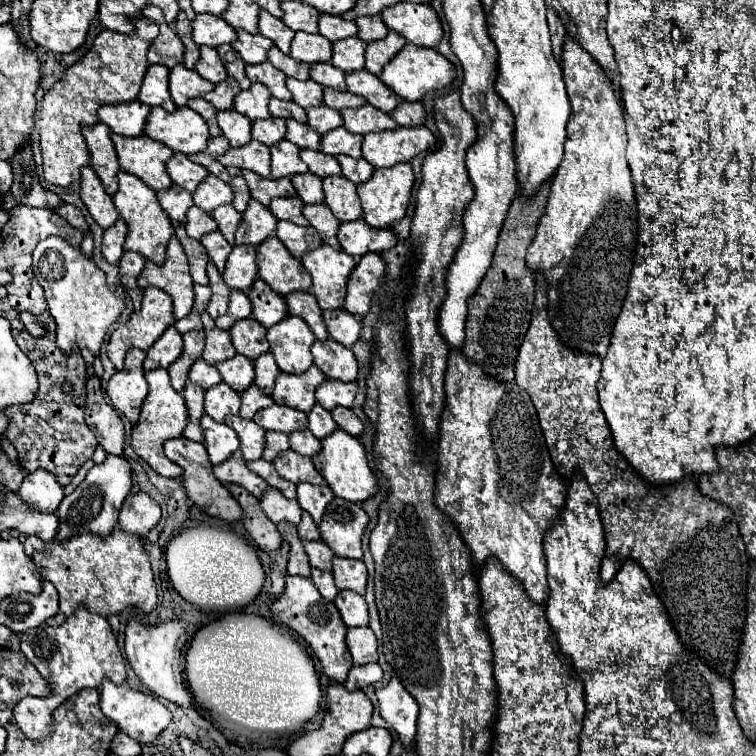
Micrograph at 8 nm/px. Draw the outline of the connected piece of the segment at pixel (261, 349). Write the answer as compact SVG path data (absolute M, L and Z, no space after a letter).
M250 317L236 321L230 329L230 335L236 351L252 361L270 349L266 341L266 329Z

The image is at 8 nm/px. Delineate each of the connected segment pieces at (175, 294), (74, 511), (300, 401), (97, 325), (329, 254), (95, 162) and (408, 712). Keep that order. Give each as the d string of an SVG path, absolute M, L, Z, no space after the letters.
M176 237L168 241L164 265L148 261L138 279L138 285L140 287L154 285L166 291L174 303L174 319L182 319L190 313L194 305L194 281L190 279L186 253L182 251L182 245L178 243Z
M108 455L102 465L94 465L86 479L74 489L72 495L66 495L56 509L56 515L60 519L58 535L56 539L64 541L72 535L80 533L98 533L98 535L108 535L114 525L118 523L118 511L122 501L132 489L132 469L130 463L122 455Z
M312 365L308 371L300 375L280 373L272 397L278 405L288 405L308 413L316 403L314 393L324 383L324 379L326 379L324 373L316 365Z
M58 235L42 239L42 243L36 245L32 259L34 275L44 289L50 315L58 325L58 347L64 353L70 353L74 347L88 347L94 355L98 355L108 327L116 323L124 311L124 299L106 283L106 273L96 267L92 257L84 255Z
M322 245L306 253L302 263L312 277L312 295L320 309L340 309L346 297L346 279L356 267L354 257Z
M98 123L94 127L86 127L82 131L82 135L86 137L86 143L88 143L92 169L102 179L106 193L114 195L118 191L118 177L116 175L120 171L120 163L116 159L116 151L112 145L110 127L106 127L104 123Z
M392 677L386 687L378 687L376 697L380 703L382 719L398 733L402 745L408 749L414 743L416 735L416 719L418 719L416 699L404 689L398 677Z

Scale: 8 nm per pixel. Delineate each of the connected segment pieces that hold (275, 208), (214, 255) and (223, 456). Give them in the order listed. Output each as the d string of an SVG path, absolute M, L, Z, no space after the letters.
M290 197L290 199L272 199L272 203L268 205L268 209L274 213L276 219L282 219L282 221L292 221L296 225L304 225L308 227L308 219L302 215L302 199L298 197Z
M214 231L214 233L208 233L200 239L200 243L206 247L210 259L216 263L218 271L222 273L224 271L224 265L226 265L226 259L232 251L232 245L224 239L224 235L220 231Z
M204 415L200 423L204 429L204 445L206 445L210 461L214 465L226 461L234 451L240 449L238 435L234 435L234 431L226 423L216 423L208 415Z

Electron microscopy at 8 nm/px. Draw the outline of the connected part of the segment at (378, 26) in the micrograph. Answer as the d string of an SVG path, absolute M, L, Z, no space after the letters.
M358 17L356 19L358 25L358 37L364 41L376 41L376 39L384 39L388 35L388 27L380 21L380 17Z

